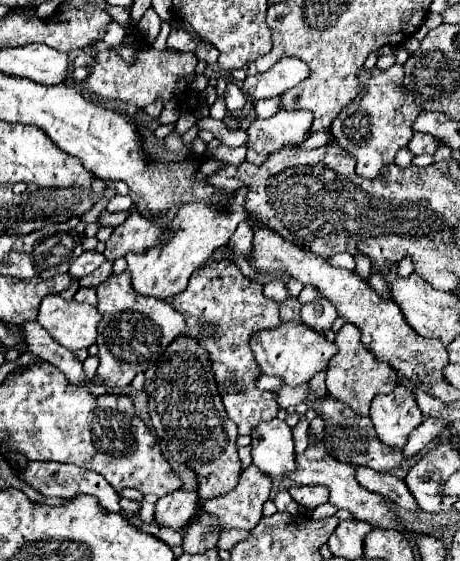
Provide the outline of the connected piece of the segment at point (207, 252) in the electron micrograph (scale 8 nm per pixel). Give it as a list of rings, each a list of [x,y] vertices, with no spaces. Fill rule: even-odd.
[[[241,186],[231,194],[229,200],[225,198],[219,206],[211,202],[193,202],[179,206],[175,217],[167,224],[167,232],[161,237],[161,244],[155,244],[155,248],[147,250],[145,254],[125,256],[129,264],[127,270],[133,278],[133,290],[141,296],[153,296],[159,300],[167,300],[183,292],[191,274],[201,268],[217,248],[225,246],[237,224],[249,216],[245,210],[247,194],[249,188]]]

